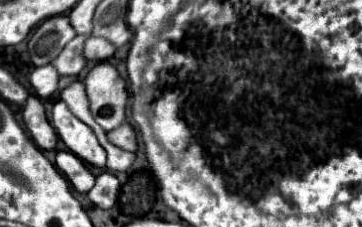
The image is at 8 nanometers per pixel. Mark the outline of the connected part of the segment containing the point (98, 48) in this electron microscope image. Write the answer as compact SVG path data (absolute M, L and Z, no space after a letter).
M91 37L85 43L85 55L89 57L89 61L105 61L105 59L113 57L115 51L117 51L117 47L107 43L107 39L103 39L103 37Z

